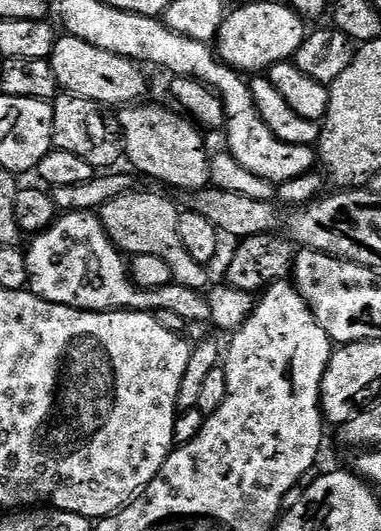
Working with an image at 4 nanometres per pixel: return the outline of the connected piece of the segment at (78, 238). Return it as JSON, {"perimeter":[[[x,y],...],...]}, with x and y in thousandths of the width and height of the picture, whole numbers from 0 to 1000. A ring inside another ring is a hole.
{"perimeter":[[[163,401],[129,431],[84,450],[66,471],[73,544],[147,576],[184,576],[199,584],[378,584],[383,588],[459,588],[488,606],[538,605],[598,625],[619,625],[654,599],[669,574],[667,556],[617,546],[598,535],[551,544],[549,569],[520,548],[462,535],[415,546],[370,546],[339,518],[331,480],[265,427],[252,401]]]}

